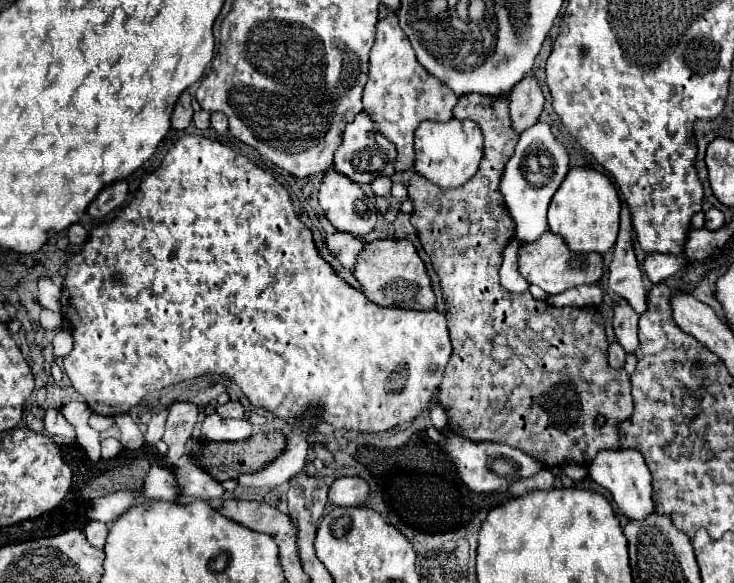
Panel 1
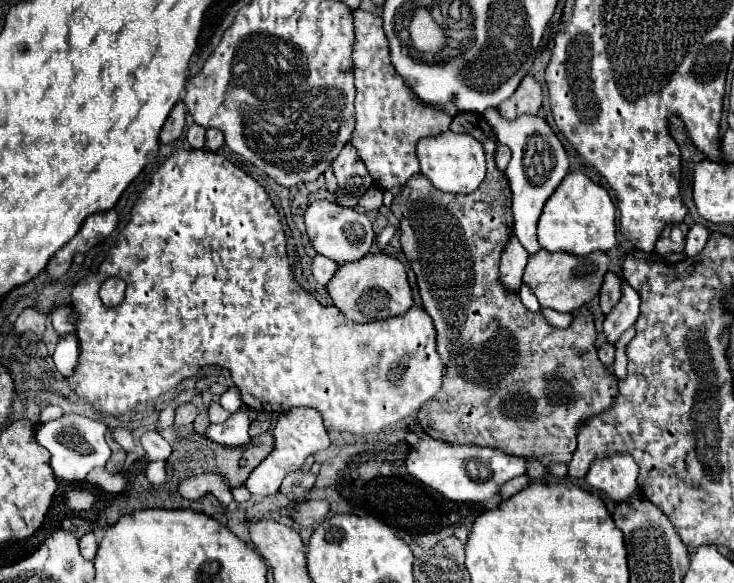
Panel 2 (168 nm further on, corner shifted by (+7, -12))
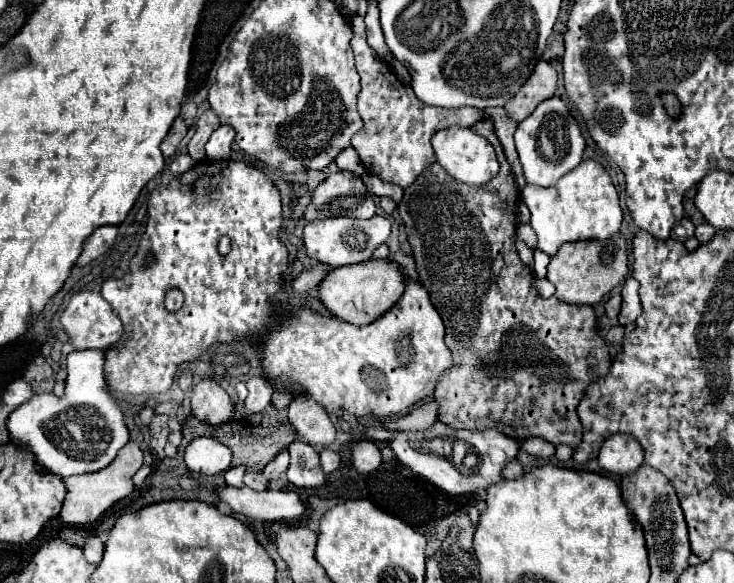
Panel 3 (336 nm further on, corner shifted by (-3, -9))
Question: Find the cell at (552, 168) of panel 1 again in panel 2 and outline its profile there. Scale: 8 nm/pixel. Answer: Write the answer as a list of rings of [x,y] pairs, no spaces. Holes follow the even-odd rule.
[[[488,108],[484,112],[484,118],[492,126],[498,142],[508,144],[512,150],[512,160],[506,168],[506,176],[512,190],[514,234],[520,240],[520,244],[528,250],[528,254],[534,254],[540,250],[540,244],[536,240],[536,224],[542,214],[542,208],[568,174],[566,150],[562,142],[556,138],[556,134],[550,130],[546,120],[540,116],[520,116],[516,120],[506,120],[500,116],[498,108]]]

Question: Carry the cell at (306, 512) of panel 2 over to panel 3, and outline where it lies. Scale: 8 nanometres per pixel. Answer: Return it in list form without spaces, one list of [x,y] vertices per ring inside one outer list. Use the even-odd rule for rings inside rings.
[[[224,485],[216,491],[218,499],[234,513],[242,513],[248,519],[262,521],[294,521],[306,511],[296,493],[286,491],[254,491],[250,487],[230,487]]]

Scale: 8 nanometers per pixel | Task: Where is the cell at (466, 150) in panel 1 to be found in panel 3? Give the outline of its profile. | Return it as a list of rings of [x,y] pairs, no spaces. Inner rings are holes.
[[[448,127],[438,131],[432,137],[432,147],[436,151],[438,163],[458,181],[462,183],[470,183],[470,185],[484,185],[486,181],[490,181],[496,173],[498,173],[498,161],[496,161],[496,153],[494,147],[480,135],[476,135],[472,129],[464,129],[464,127]]]

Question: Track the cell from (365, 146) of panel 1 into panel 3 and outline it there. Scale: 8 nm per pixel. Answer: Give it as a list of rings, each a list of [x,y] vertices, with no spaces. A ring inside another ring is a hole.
[[[350,171],[328,175],[312,195],[312,201],[304,209],[306,221],[322,221],[328,217],[374,217],[374,201],[360,177]]]

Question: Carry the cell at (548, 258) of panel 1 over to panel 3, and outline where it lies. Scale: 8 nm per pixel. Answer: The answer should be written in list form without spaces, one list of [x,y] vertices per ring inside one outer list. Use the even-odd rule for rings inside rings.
[[[622,233],[608,241],[574,241],[560,247],[548,265],[548,281],[556,287],[556,297],[570,303],[596,305],[628,275],[628,241]]]

